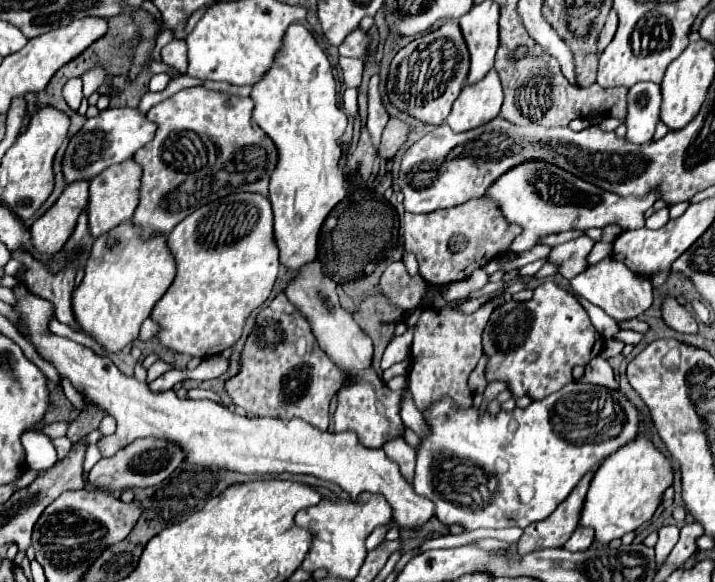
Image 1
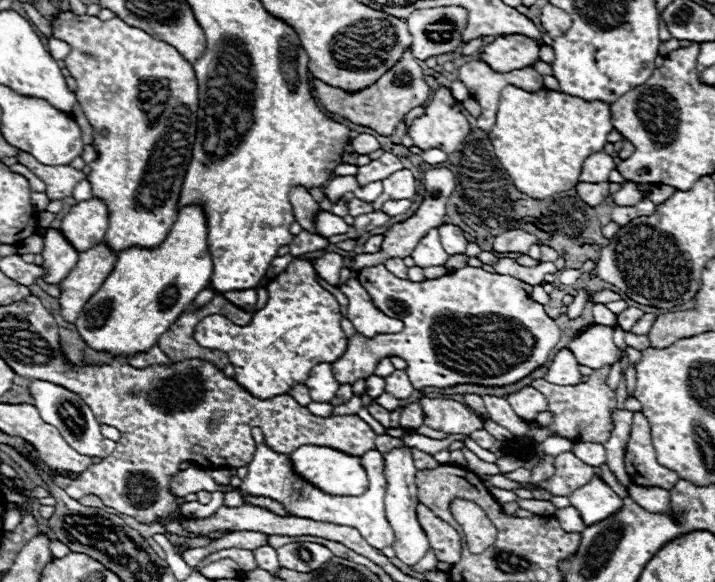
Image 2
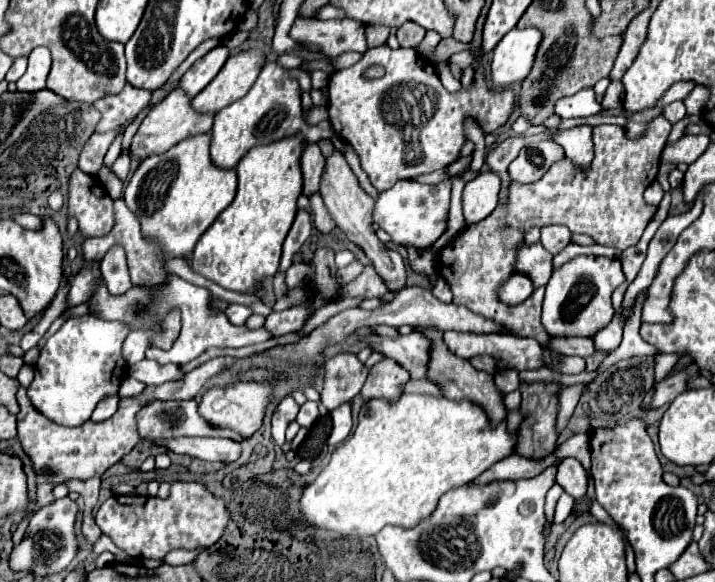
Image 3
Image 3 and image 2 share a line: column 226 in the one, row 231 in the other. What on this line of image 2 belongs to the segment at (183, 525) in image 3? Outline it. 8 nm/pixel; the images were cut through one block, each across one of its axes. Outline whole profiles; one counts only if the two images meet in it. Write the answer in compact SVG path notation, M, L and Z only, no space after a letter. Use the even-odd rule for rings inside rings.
M510 230L502 232L494 238L494 250L496 252L518 252L528 254L528 248L532 244L538 244L538 238L534 234L522 232L522 230Z

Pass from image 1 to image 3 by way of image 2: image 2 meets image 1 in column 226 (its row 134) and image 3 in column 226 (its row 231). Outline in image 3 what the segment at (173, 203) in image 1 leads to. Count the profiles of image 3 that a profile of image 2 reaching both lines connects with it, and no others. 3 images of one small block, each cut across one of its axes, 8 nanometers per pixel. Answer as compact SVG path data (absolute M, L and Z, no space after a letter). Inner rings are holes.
M268 62L254 86L248 90L248 94L232 106L226 106L214 116L214 126L210 130L210 158L214 166L218 168L234 168L240 158L254 146L260 144L272 144L276 140L282 140L286 136L298 136L302 134L309 142L318 142L320 138L332 138L334 128L329 120L322 121L317 125L306 126L302 118L302 106L300 106L300 88L296 80L292 80L282 66L276 62Z

